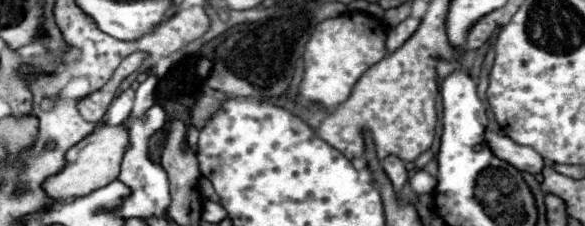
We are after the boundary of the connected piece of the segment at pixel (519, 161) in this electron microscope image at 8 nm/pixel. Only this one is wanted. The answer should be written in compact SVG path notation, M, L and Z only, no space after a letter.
M487 131L485 133L485 141L491 145L493 153L499 159L511 163L519 171L527 171L527 173L533 173L535 175L535 173L541 173L541 169L545 167L545 159L535 149L525 147L525 145L519 145L513 139L505 137L505 135Z

